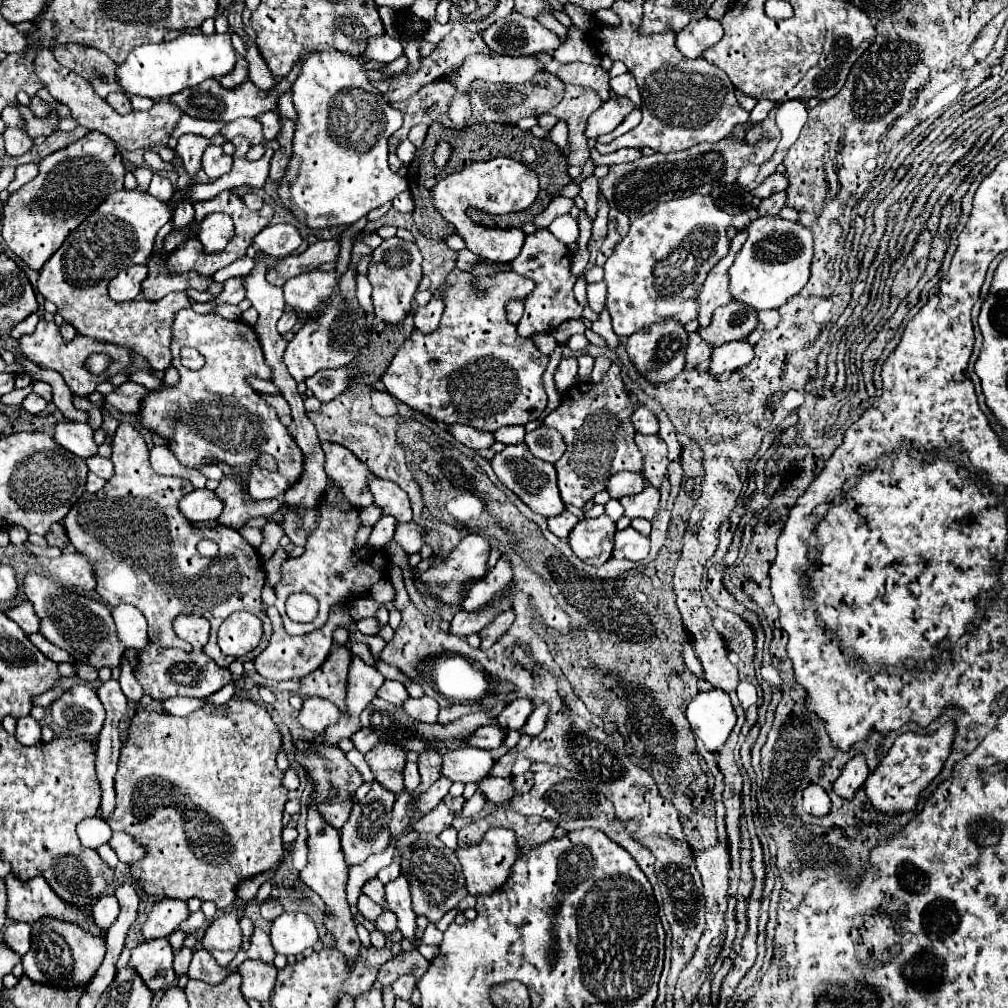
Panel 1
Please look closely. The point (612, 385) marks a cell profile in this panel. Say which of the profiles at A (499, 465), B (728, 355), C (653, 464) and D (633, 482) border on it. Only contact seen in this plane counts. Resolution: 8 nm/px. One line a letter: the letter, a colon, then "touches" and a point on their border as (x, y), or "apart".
A: touches (557, 485)
B: apart
C: touches (640, 451)
D: touches (618, 472)

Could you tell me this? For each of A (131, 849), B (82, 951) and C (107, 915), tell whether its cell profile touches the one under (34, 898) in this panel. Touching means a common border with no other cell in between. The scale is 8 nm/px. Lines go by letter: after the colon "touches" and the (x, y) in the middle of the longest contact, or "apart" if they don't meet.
A: apart
B: touches (67, 923)
C: touches (93, 918)

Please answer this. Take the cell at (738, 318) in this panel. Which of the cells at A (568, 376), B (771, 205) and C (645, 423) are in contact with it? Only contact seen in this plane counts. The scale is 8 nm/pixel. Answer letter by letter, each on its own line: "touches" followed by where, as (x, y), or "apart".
A: apart
B: apart
C: apart

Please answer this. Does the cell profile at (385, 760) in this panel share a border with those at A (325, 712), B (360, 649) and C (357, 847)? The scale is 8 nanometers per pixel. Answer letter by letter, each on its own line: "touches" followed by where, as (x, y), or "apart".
A: apart
B: apart
C: touches (385, 788)

